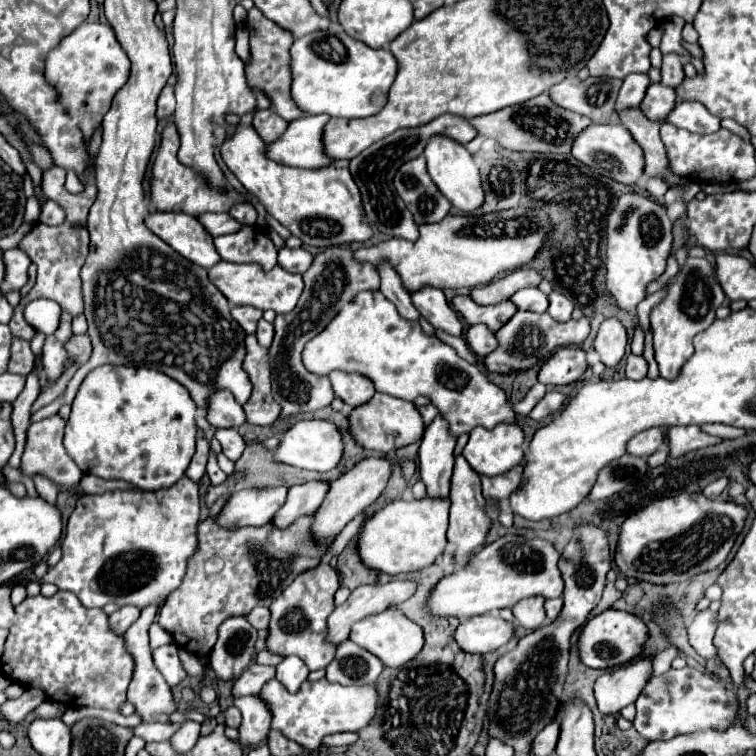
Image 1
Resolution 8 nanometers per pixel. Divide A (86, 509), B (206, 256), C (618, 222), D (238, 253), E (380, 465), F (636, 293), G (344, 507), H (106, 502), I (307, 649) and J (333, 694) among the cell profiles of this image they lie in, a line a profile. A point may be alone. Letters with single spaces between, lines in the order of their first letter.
A H
B
C F
D
E G
I
J

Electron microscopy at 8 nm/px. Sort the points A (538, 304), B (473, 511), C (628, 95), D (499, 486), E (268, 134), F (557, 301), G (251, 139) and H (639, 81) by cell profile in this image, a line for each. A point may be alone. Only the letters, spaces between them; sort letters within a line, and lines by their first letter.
A
B
C H
D
E
F
G

